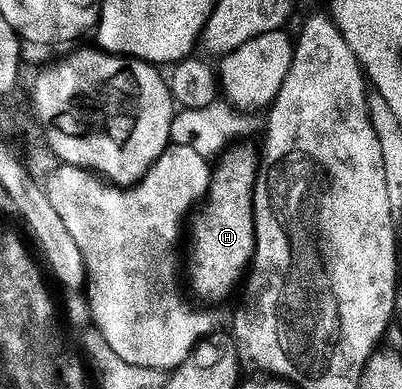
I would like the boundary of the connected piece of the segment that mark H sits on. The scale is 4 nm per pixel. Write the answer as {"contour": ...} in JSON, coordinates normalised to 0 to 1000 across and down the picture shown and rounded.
{"contour":[[[595,368],[557,380],[532,414],[515,501],[470,566],[475,630],[460,638],[460,720],[475,728],[473,758],[495,776],[560,769],[582,746],[585,728],[590,740],[607,717],[624,661],[634,656],[634,553],[619,504],[634,496],[649,401],[637,373],[632,380],[624,370]]]}

